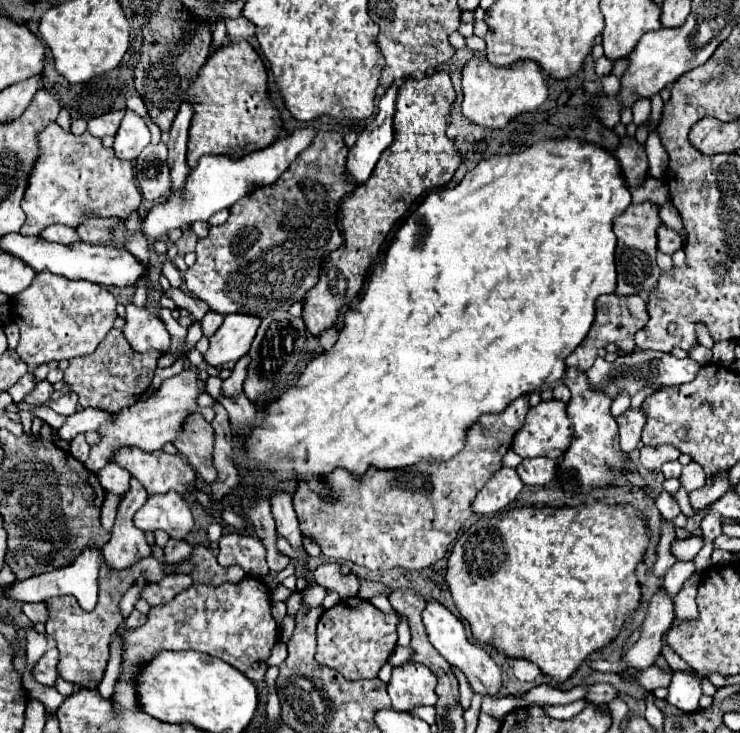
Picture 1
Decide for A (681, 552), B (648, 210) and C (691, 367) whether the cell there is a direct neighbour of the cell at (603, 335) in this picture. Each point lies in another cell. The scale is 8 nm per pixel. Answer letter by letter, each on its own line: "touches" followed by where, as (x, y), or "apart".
A: apart
B: touches (625, 295)
C: touches (593, 363)

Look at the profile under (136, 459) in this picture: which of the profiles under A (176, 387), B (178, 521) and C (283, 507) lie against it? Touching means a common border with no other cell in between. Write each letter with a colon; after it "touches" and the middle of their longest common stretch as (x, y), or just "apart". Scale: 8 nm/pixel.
A: touches (134, 448)
B: touches (168, 491)
C: apart

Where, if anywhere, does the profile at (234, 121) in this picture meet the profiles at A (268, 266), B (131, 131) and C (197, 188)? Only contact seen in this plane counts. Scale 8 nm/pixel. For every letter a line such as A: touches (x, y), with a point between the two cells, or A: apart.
A: apart
B: apart
C: touches (232, 157)

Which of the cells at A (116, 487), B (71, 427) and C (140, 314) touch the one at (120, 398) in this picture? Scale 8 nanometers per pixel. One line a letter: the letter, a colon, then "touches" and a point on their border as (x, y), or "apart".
A: apart
B: touches (98, 408)
C: touches (137, 350)

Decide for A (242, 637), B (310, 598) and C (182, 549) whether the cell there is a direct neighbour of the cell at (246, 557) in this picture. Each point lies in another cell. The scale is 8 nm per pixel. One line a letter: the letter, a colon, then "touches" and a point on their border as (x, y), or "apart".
A: touches (253, 577)
B: apart
C: apart

